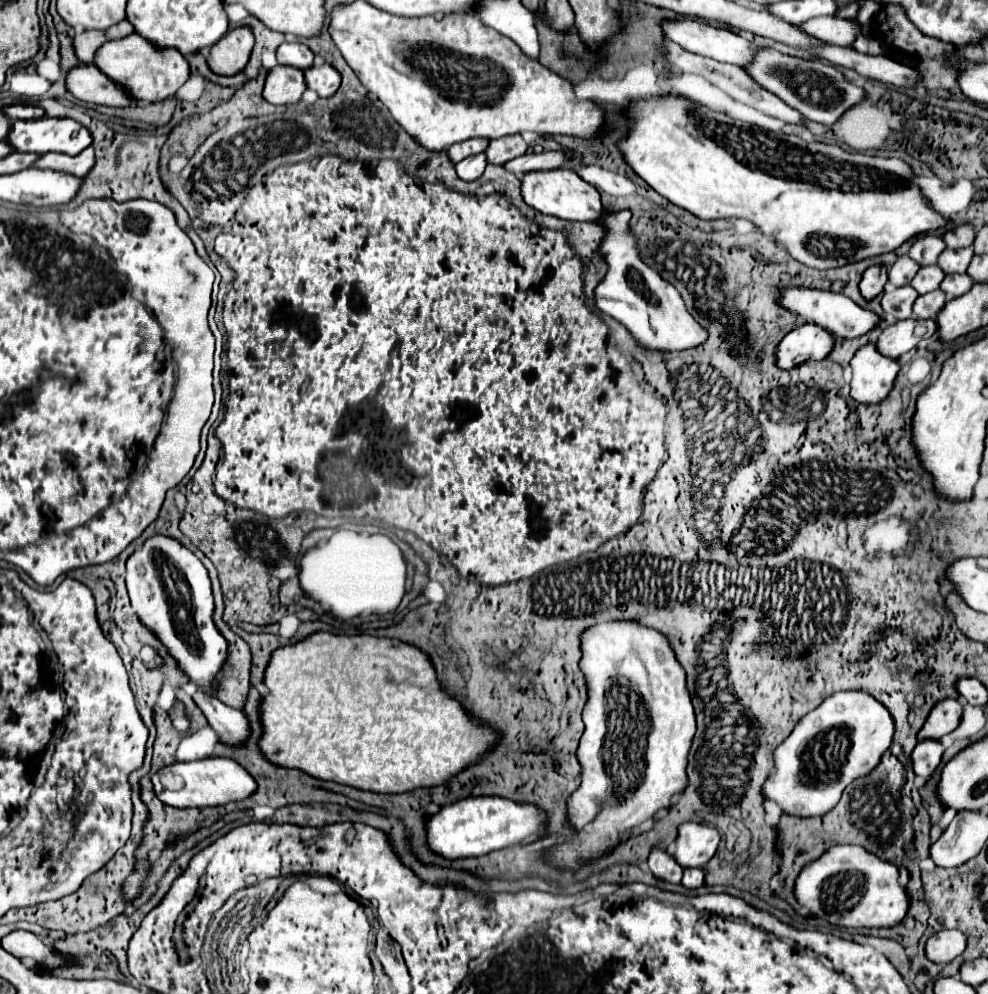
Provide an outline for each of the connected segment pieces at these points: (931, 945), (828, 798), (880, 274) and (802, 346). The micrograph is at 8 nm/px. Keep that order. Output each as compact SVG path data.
M941 930L927 940L927 958L945 964L965 952L967 936L961 930Z
M837 692L829 696L821 706L817 706L811 714L803 716L795 730L789 734L789 738L777 746L775 750L775 770L763 784L765 798L775 800L783 812L795 814L795 816L817 816L829 812L845 790L847 784L851 784L855 778L869 774L881 754L889 748L893 736L893 718L889 710L875 700L873 696L865 692Z
M871 266L871 268L867 268L865 274L863 274L863 280L859 284L861 296L867 302L873 300L877 294L883 292L885 282L887 282L887 268L885 266Z
M803 324L791 330L779 344L775 352L775 362L783 370L791 370L805 362L823 360L833 348L835 336L815 324Z

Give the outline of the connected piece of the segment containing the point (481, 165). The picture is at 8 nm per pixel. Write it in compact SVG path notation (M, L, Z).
M475 154L471 158L465 158L465 160L457 162L455 170L457 170L459 178L463 178L467 182L473 182L483 174L485 166L487 166L487 156L485 154Z

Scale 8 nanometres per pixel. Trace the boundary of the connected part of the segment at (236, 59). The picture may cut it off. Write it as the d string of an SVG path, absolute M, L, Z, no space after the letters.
M239 26L227 32L221 38L221 42L217 42L211 48L207 56L209 68L221 76L237 74L239 70L245 68L249 54L253 50L253 44L255 44L255 38L253 38L251 26Z

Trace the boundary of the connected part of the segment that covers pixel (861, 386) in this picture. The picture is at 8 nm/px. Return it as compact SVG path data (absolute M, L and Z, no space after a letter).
M865 344L851 360L851 398L859 404L879 404L893 390L899 362L877 352L875 344Z

